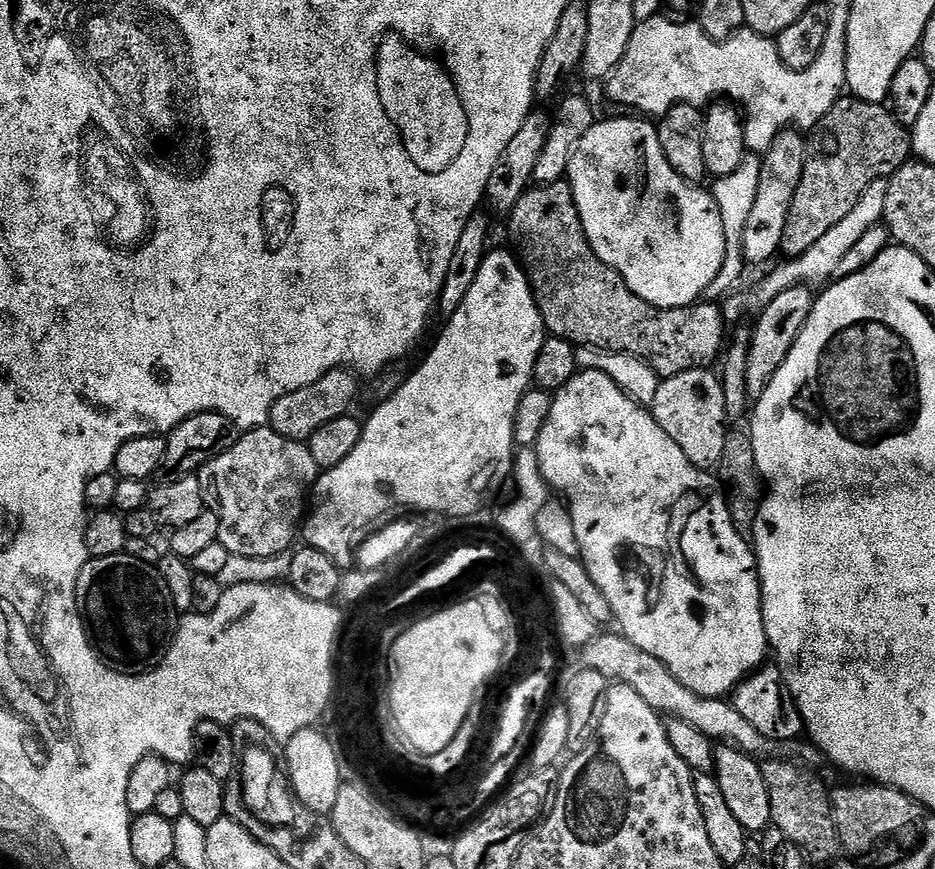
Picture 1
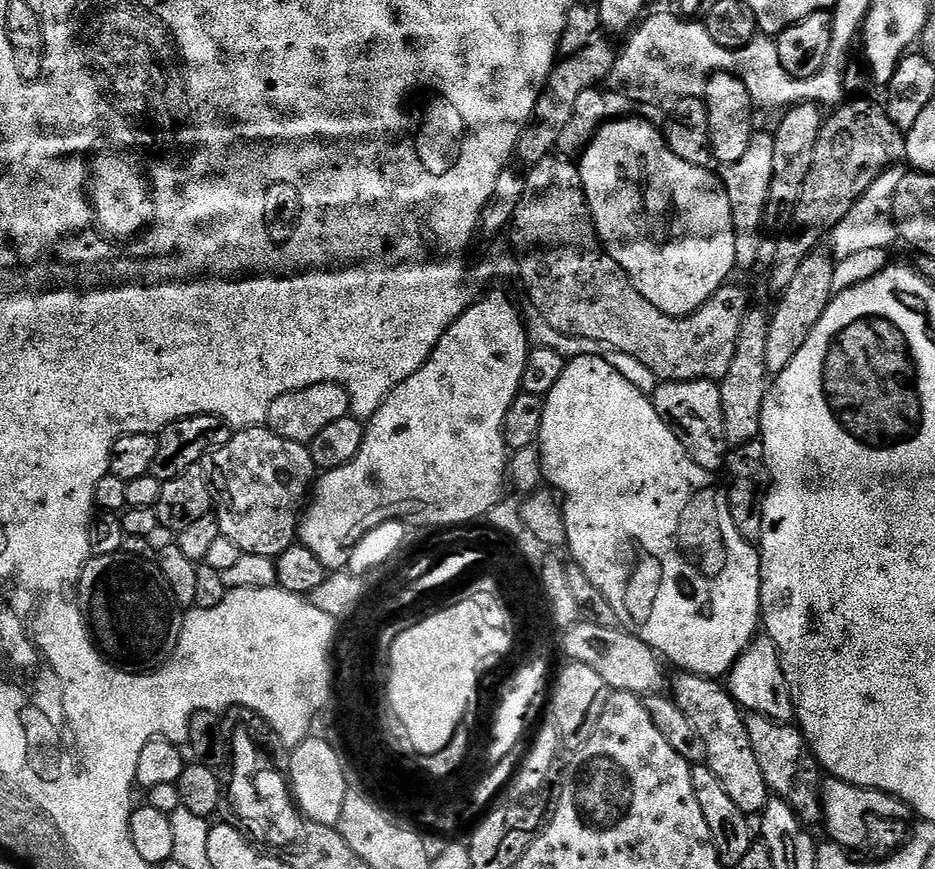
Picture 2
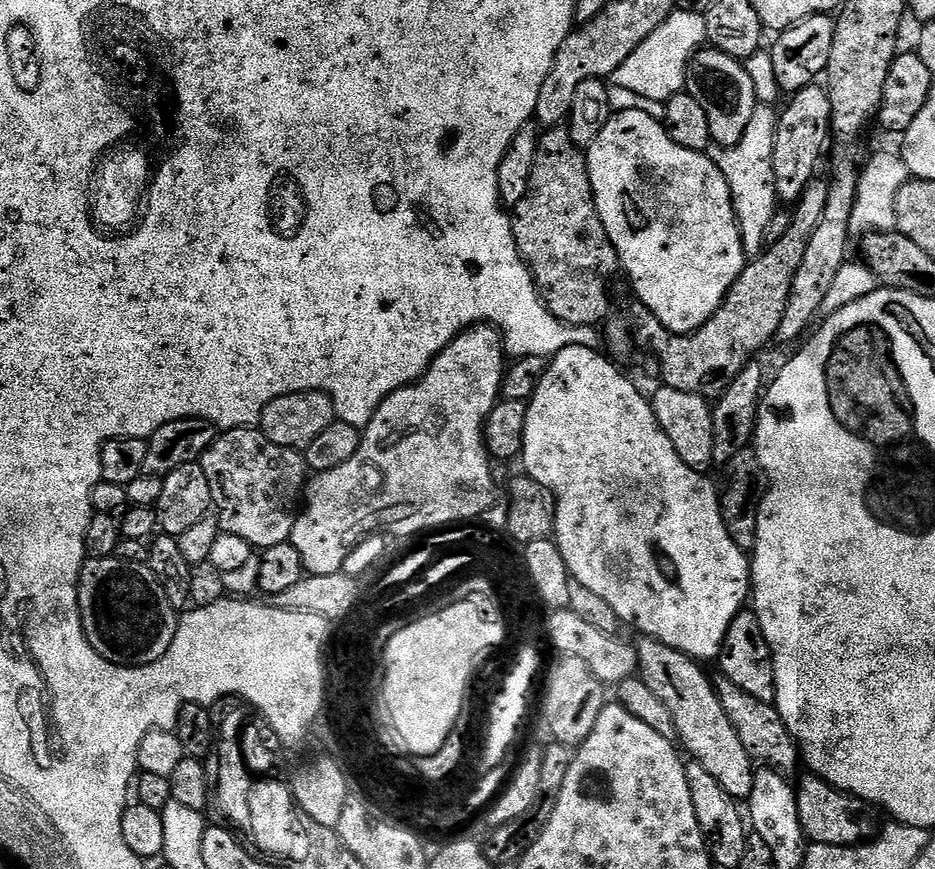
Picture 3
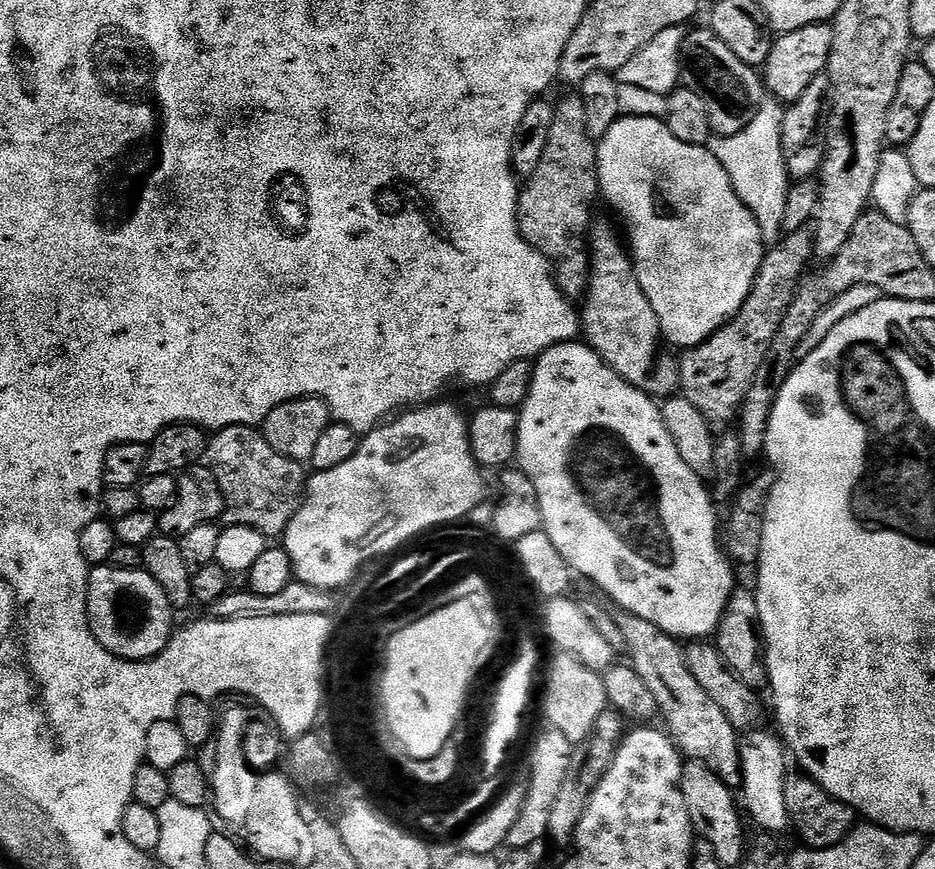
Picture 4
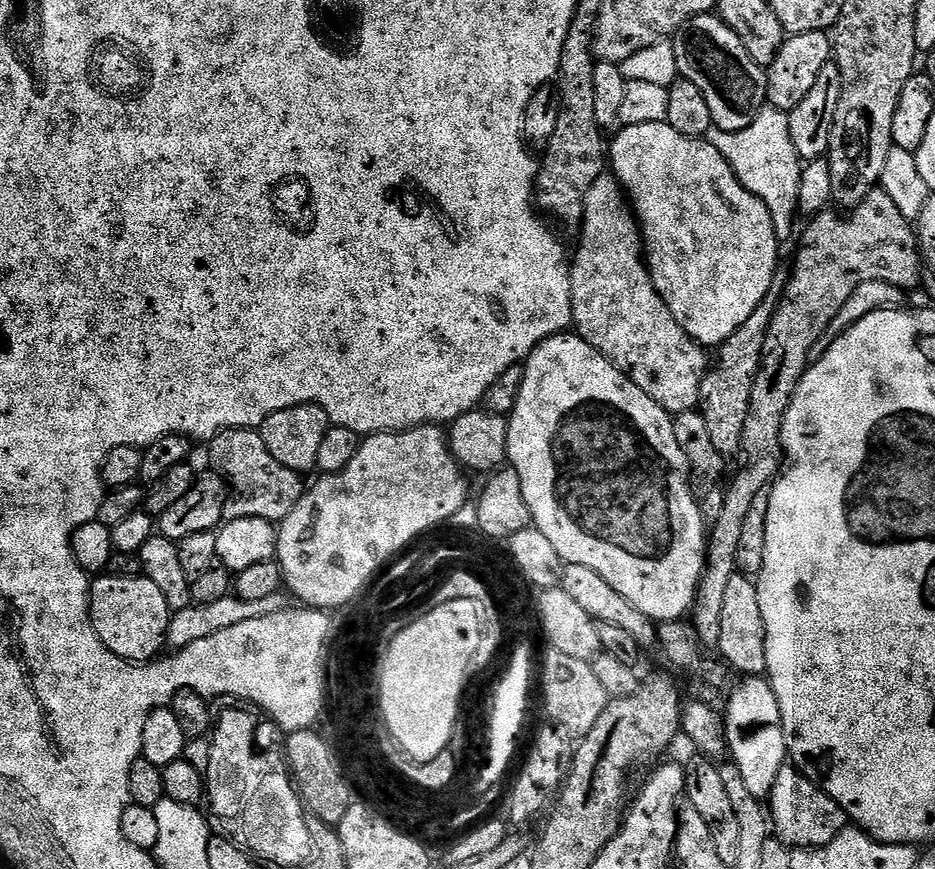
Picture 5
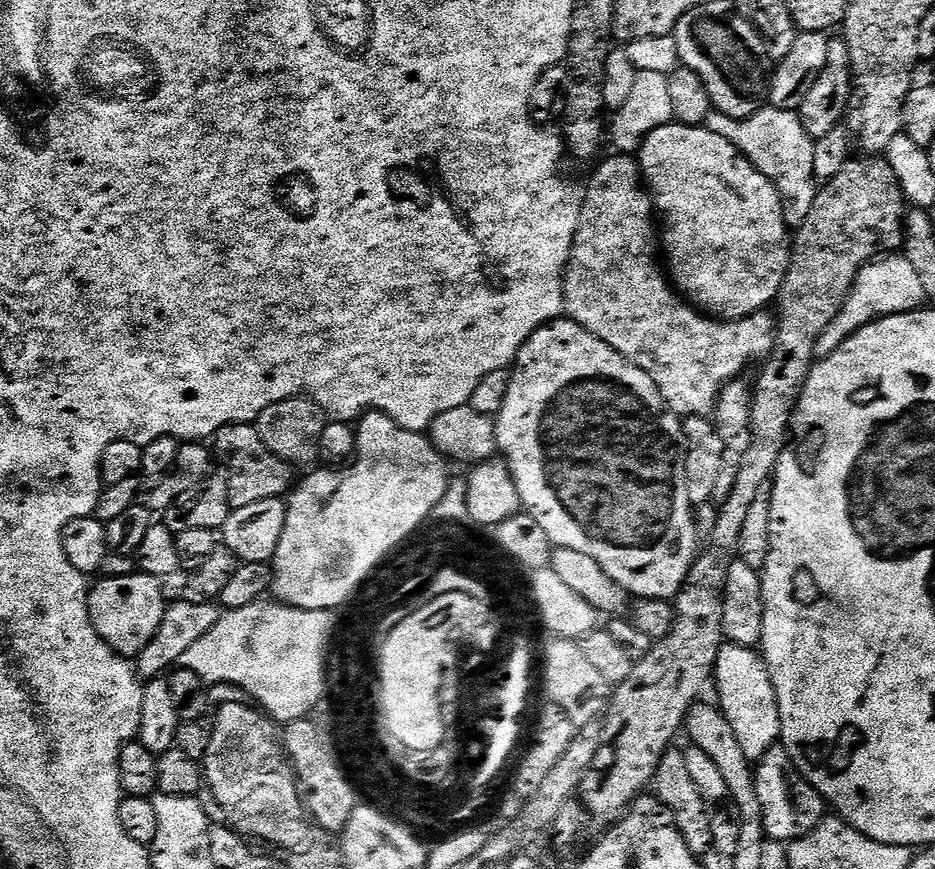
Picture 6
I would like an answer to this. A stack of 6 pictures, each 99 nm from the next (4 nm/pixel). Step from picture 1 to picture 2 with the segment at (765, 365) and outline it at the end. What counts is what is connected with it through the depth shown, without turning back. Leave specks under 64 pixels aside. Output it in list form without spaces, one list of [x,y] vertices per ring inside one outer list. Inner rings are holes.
[[[810,255],[806,258],[806,262],[802,262],[802,266],[798,266],[790,286],[782,289],[776,309],[770,312],[766,334],[766,372],[768,374],[778,374],[786,370],[786,366],[790,366],[794,354],[802,350],[806,338],[810,338],[810,330],[818,326],[818,318],[822,318],[826,306],[832,300],[834,264],[827,255],[826,257],[820,255]]]

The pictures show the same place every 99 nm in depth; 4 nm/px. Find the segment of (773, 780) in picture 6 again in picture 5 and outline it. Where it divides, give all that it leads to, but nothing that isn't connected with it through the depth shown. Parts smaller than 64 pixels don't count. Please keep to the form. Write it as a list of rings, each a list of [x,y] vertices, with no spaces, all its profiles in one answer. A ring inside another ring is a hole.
[[[785,762],[774,778],[774,786],[766,801],[770,813],[770,824],[774,829],[775,839],[787,844],[789,849],[821,848],[826,846],[844,828],[849,827],[848,815],[820,789],[810,782],[791,763]]]

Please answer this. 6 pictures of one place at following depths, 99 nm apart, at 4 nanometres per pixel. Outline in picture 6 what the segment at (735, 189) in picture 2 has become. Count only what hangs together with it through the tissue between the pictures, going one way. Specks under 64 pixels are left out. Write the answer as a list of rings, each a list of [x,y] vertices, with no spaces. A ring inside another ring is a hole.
[[[764,106],[748,120],[732,120],[728,116],[713,114],[708,117],[706,127],[729,140],[757,172],[772,181],[784,202],[785,213],[803,214],[808,211],[814,195],[814,142],[806,134],[796,112]]]

